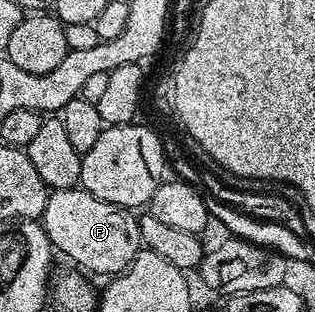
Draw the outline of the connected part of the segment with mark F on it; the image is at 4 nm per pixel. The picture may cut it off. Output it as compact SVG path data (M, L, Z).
M81 187L54 190L45 203L41 224L49 235L52 250L60 249L75 264L72 266L91 275L124 272L144 248L139 217L132 210L105 203Z

